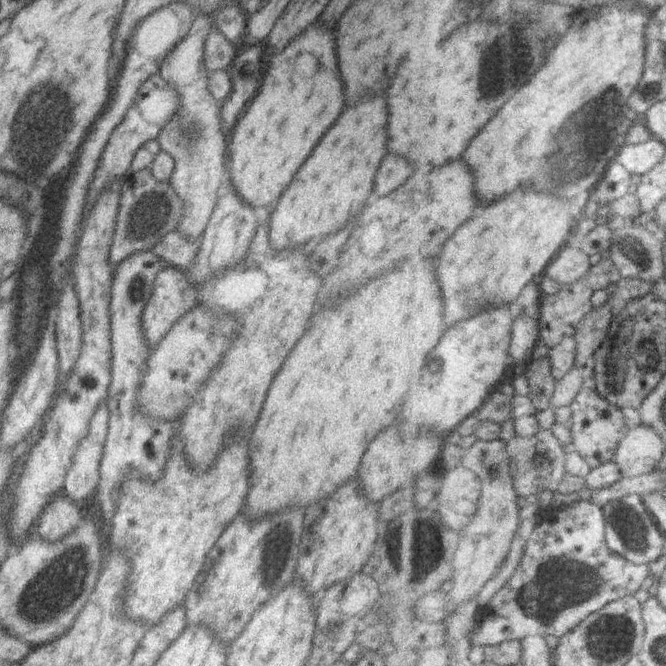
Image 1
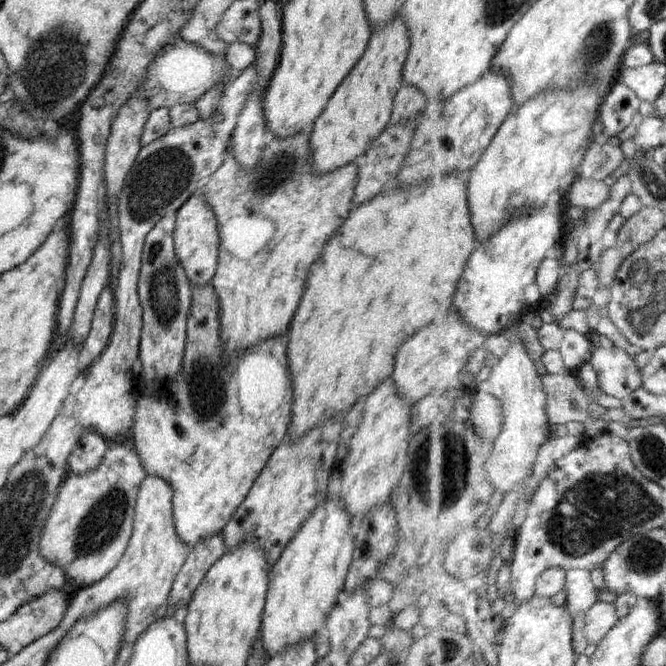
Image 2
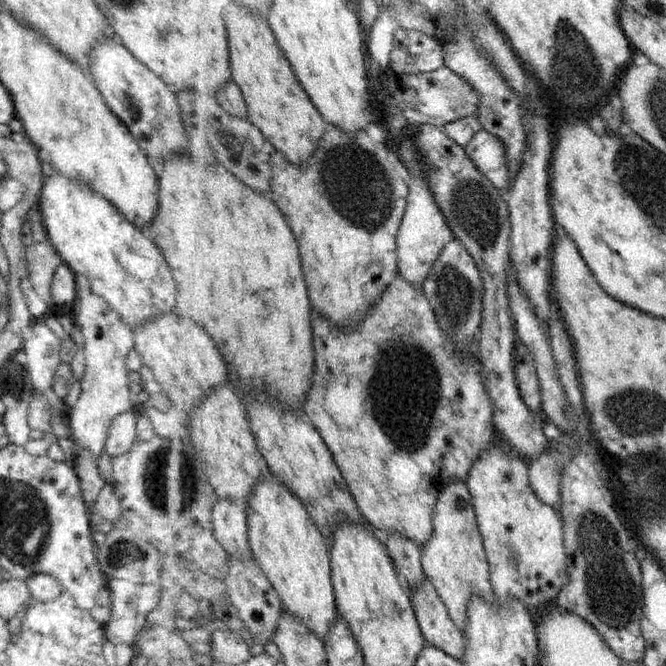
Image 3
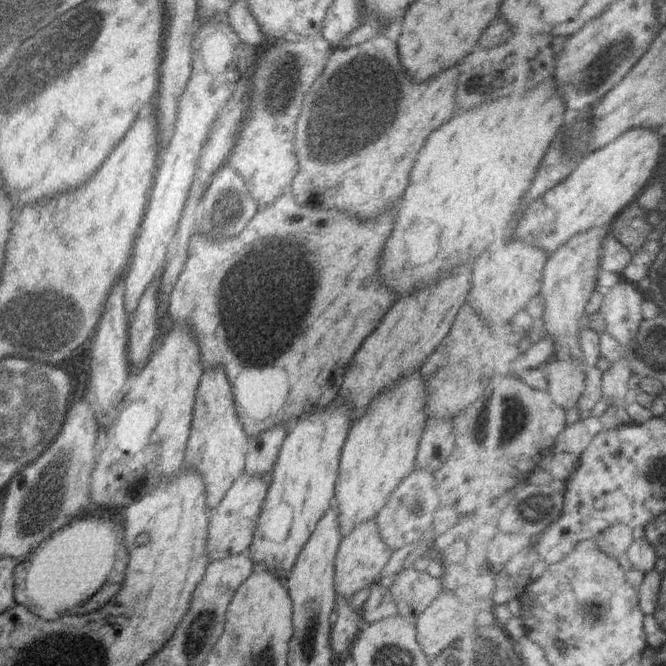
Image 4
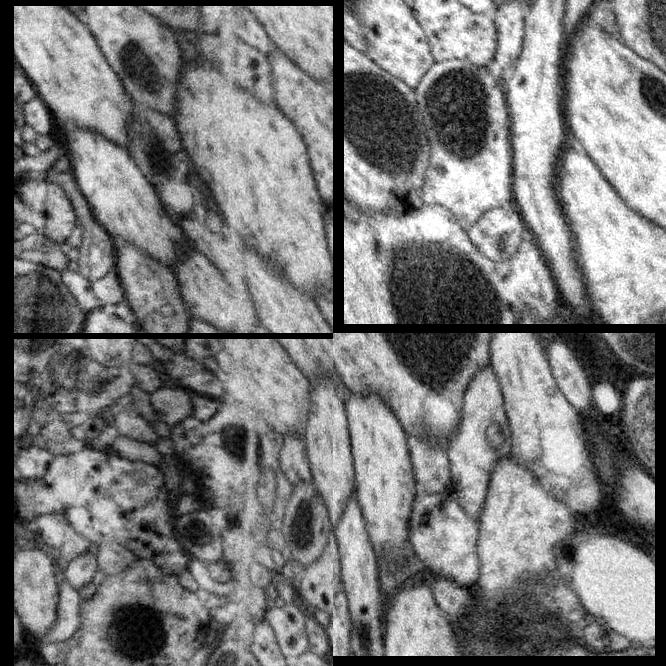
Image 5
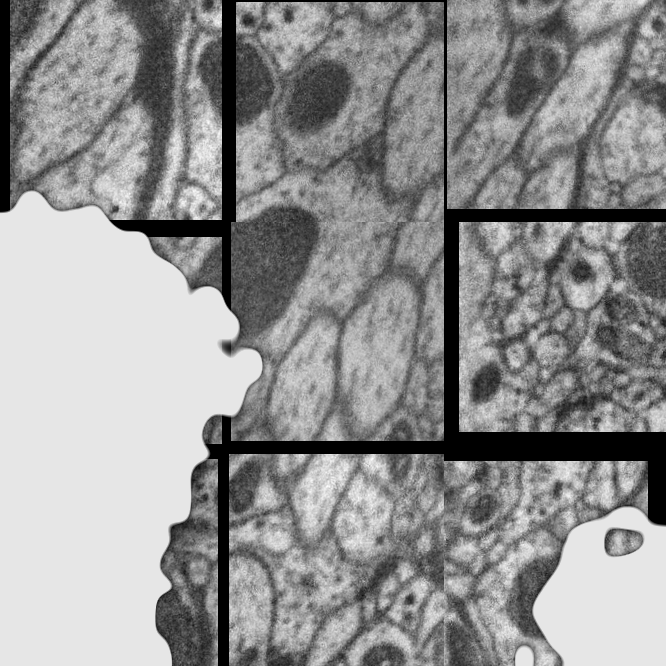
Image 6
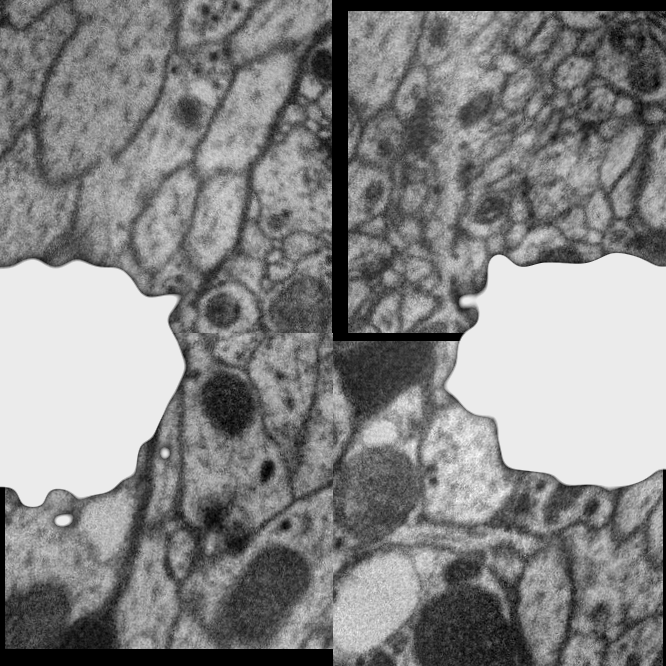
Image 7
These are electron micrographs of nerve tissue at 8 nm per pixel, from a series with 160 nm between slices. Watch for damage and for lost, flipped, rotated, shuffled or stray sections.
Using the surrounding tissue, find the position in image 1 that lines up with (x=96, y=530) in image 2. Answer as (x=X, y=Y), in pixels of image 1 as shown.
(x=54, y=577)

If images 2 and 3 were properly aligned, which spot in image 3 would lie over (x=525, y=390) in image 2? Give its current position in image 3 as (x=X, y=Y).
(x=89, y=406)

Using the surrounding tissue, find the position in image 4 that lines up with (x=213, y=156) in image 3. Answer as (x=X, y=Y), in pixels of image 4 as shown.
(x=502, y=109)

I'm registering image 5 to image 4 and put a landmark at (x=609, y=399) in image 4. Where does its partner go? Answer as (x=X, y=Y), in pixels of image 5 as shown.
(x=132, y=429)

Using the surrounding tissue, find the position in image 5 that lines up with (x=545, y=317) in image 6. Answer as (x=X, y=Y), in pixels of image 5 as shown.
(x=163, y=370)

